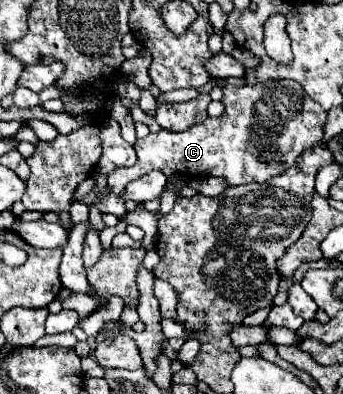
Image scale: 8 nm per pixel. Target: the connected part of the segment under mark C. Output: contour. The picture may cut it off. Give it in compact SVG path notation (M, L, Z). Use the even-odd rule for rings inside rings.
M274 80L256 86L224 86L226 112L220 118L208 118L198 126L190 126L184 132L148 134L136 140L134 150L138 160L130 168L116 168L108 174L110 192L98 198L96 208L100 212L124 214L122 192L128 182L148 174L150 170L162 170L166 176L174 172L196 178L200 176L222 176L228 184L250 184L266 182L290 168L294 160L306 150L320 142L322 126L326 122L326 110L306 96L304 88L294 80Z

